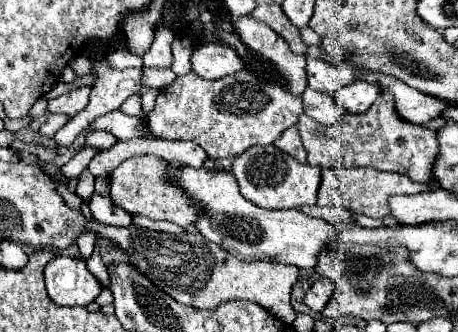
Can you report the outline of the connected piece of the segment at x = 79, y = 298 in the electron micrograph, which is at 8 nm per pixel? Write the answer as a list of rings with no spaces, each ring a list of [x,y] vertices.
[[[57,255],[45,267],[45,289],[53,303],[87,305],[101,293],[101,283],[87,271],[83,259]]]

